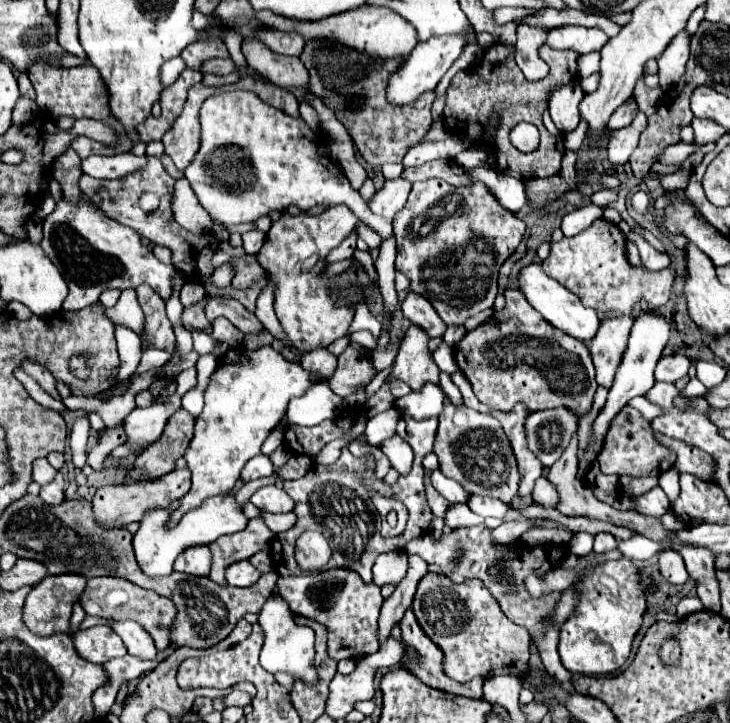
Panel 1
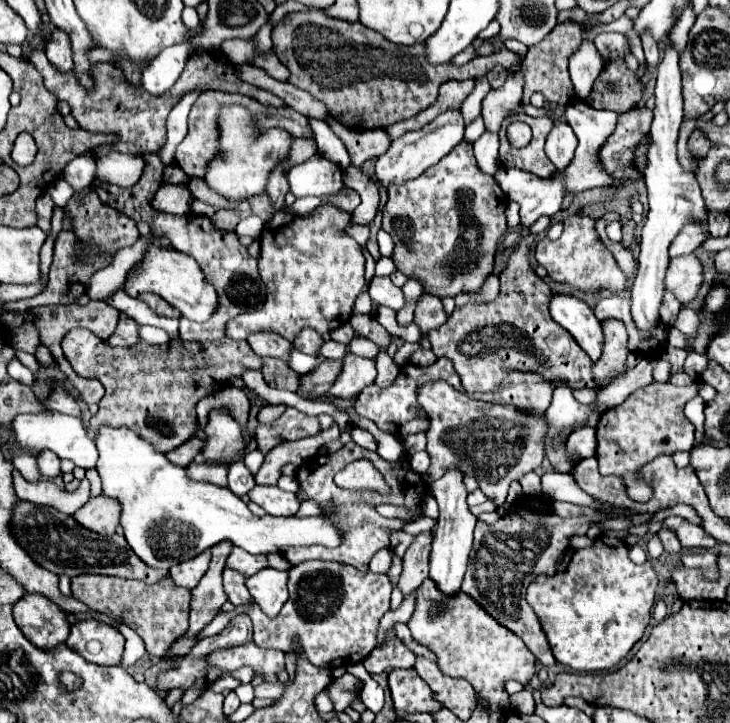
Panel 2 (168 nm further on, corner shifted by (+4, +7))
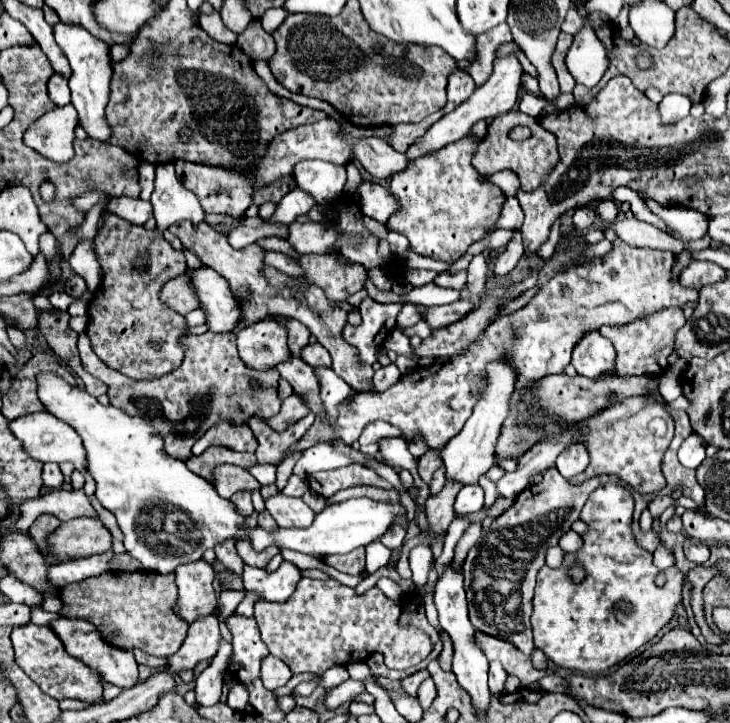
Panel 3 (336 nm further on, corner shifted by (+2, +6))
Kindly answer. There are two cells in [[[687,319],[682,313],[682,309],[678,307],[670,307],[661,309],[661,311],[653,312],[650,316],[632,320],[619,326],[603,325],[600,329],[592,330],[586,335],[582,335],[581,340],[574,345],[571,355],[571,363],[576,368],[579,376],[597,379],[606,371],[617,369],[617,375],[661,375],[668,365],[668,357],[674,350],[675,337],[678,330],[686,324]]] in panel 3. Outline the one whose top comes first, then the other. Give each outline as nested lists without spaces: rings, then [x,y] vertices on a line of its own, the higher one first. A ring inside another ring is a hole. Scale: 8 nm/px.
[[[670,307],[623,325],[603,325],[599,331],[614,346],[617,358],[617,375],[661,375],[669,366],[668,357],[674,350],[677,332],[686,322],[687,319],[681,308]]]
[[[599,329],[582,335],[571,355],[571,363],[578,375],[591,379],[597,379],[604,372],[615,369],[616,361],[614,346],[600,334]]]

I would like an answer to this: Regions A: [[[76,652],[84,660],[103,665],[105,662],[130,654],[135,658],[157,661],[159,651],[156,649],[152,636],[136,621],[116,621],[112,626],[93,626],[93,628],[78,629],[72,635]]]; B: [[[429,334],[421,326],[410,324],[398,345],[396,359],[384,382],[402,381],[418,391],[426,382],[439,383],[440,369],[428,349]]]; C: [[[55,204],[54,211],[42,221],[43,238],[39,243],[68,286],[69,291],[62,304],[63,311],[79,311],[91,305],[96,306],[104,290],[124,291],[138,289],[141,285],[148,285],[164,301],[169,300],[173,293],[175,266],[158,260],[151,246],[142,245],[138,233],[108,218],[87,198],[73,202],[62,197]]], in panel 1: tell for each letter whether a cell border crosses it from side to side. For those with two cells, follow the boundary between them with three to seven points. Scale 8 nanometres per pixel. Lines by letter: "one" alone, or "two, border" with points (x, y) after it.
A: two, border (111, 626), (121, 637), (128, 653)
B: one
C: one

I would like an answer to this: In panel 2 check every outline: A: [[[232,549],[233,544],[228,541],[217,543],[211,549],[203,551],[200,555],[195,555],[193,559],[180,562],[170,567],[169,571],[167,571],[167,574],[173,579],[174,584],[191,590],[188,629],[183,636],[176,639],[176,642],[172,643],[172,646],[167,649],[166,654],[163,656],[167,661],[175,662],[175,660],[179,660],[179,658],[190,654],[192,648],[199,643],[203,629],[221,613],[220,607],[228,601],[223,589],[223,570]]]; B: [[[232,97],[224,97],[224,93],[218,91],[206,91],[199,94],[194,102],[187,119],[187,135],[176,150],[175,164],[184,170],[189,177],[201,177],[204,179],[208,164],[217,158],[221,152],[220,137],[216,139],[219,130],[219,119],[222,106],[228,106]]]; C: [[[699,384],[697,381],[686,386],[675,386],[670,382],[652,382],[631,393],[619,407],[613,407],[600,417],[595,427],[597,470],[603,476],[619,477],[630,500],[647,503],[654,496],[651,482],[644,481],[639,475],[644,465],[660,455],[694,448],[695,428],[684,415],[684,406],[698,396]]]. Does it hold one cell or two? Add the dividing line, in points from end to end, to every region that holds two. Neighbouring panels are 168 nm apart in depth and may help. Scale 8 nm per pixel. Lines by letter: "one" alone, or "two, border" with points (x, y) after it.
A: two, border (210, 550), (208, 567), (196, 586), (191, 590)
B: one
C: one

